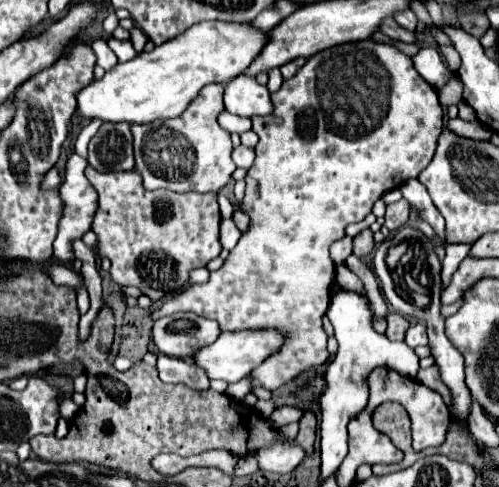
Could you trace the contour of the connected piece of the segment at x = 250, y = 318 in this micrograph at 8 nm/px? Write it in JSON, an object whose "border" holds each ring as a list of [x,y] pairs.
{"border":[[[370,38],[334,46],[334,48],[328,48],[328,50],[322,50],[322,52],[310,56],[308,62],[294,74],[294,78],[284,80],[282,88],[278,92],[274,92],[270,98],[274,104],[274,112],[270,116],[254,116],[252,118],[252,130],[258,134],[256,160],[254,160],[254,166],[246,174],[246,192],[244,192],[244,200],[240,204],[240,210],[250,216],[248,230],[242,234],[238,246],[234,250],[230,250],[230,256],[226,258],[222,268],[216,272],[210,272],[208,282],[192,284],[190,288],[182,290],[172,300],[164,302],[152,316],[156,320],[160,316],[168,316],[174,312],[194,312],[204,318],[216,318],[220,324],[220,330],[228,330],[228,332],[250,330],[250,328],[286,328],[286,332],[290,332],[290,340],[286,340],[286,344],[282,344],[282,352],[274,352],[274,356],[268,356],[258,368],[254,368],[254,372],[250,374],[250,390],[254,390],[254,388],[276,390],[278,386],[294,380],[298,374],[302,374],[310,368],[316,368],[328,360],[328,350],[326,350],[328,336],[322,330],[322,316],[328,310],[332,286],[336,282],[336,264],[330,258],[330,246],[344,236],[344,228],[348,224],[360,222],[364,216],[368,216],[372,212],[374,202],[384,192],[402,186],[408,178],[416,178],[430,164],[434,150],[436,150],[436,140],[444,128],[442,104],[438,98],[438,90],[434,86],[430,86],[426,80],[422,80],[422,76],[418,74],[418,70],[414,68],[412,60],[406,54],[402,54],[400,50],[396,50],[390,44],[382,44],[382,42],[376,42]]]}

